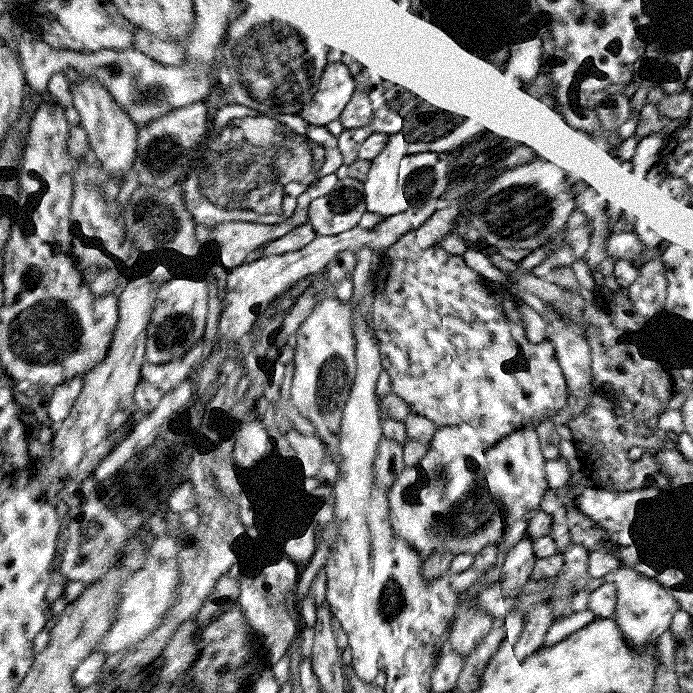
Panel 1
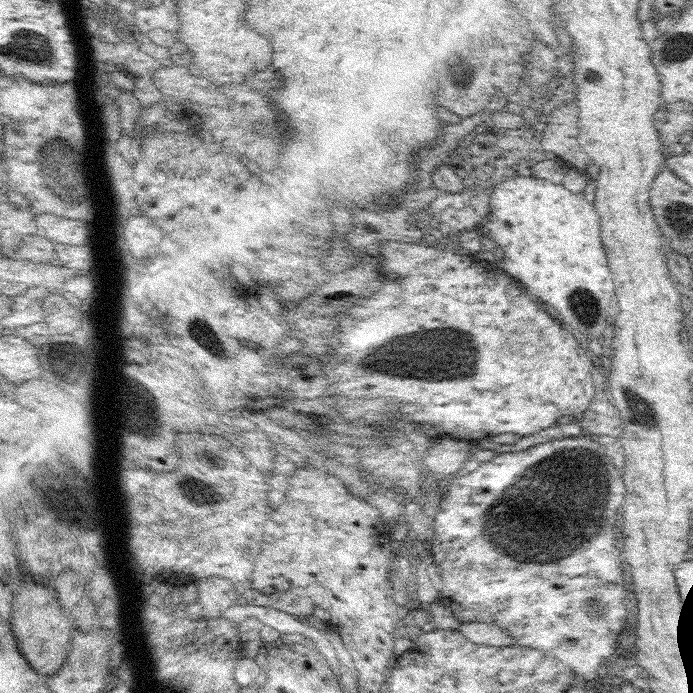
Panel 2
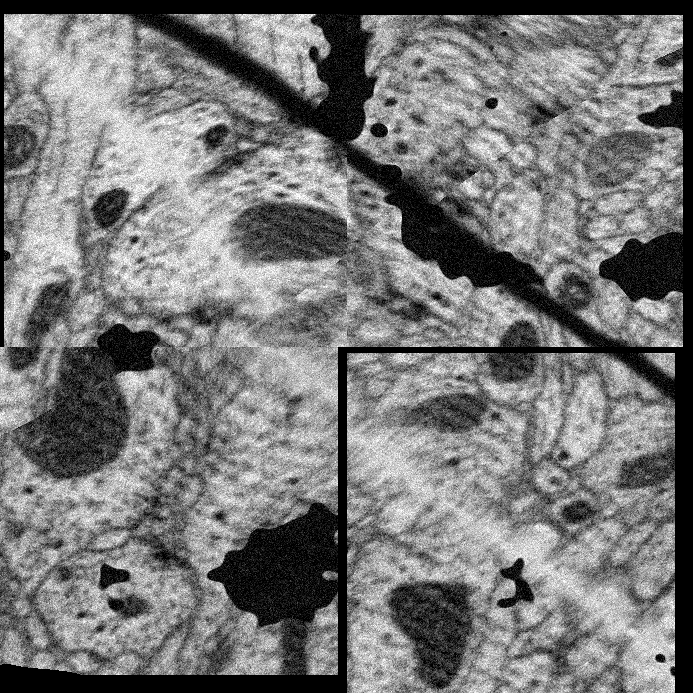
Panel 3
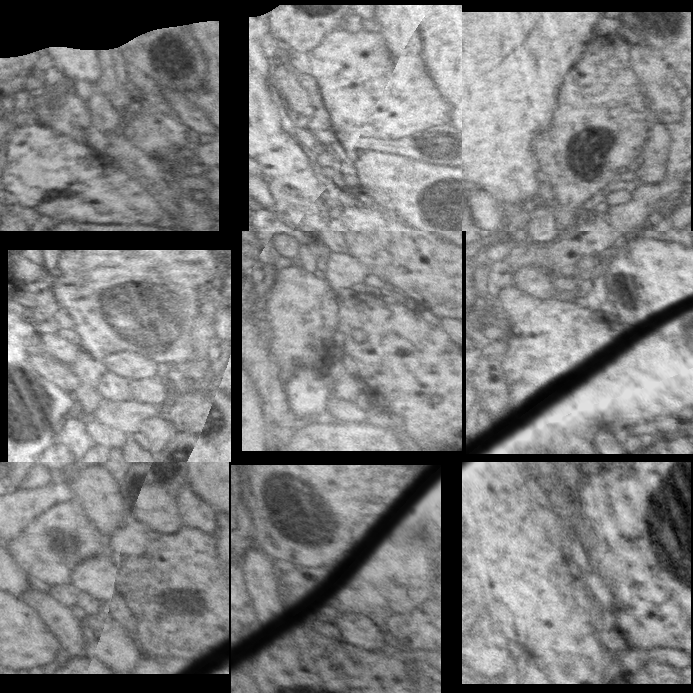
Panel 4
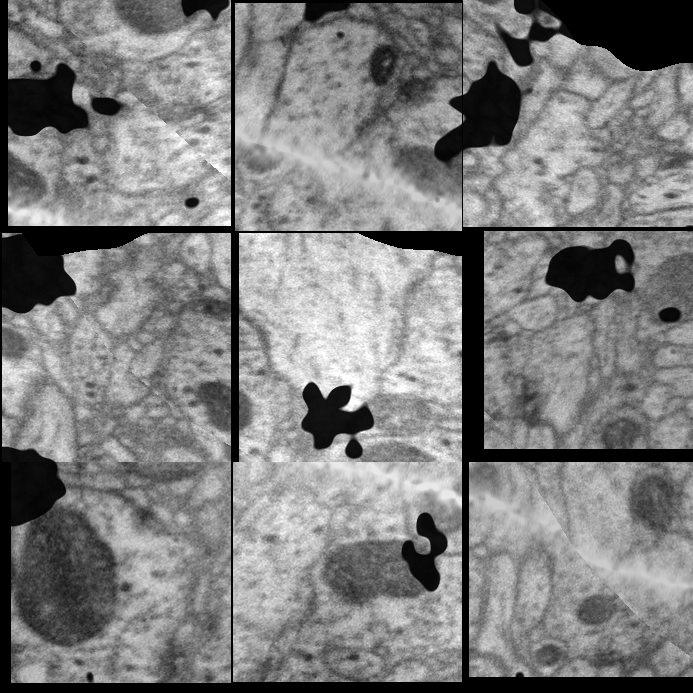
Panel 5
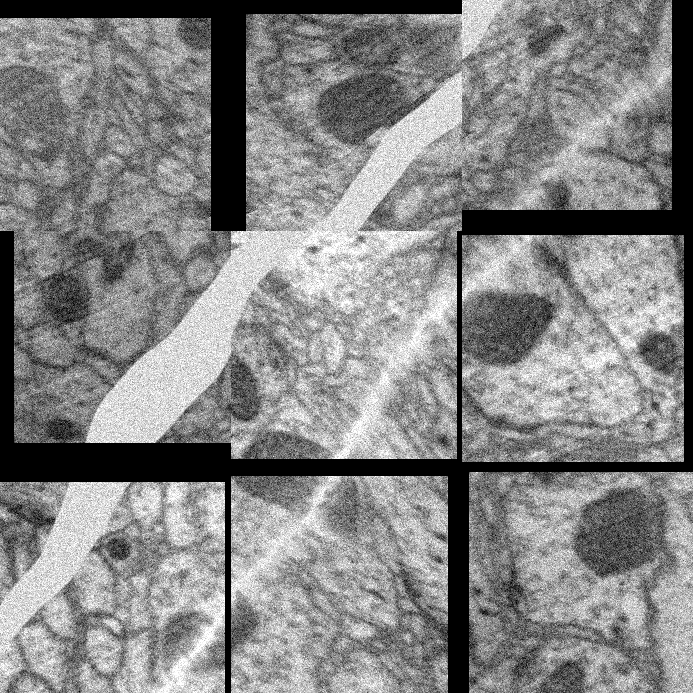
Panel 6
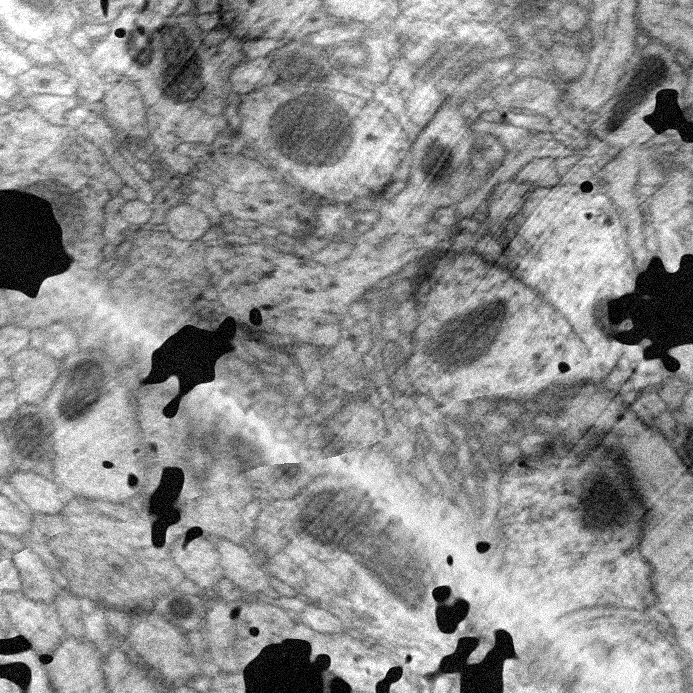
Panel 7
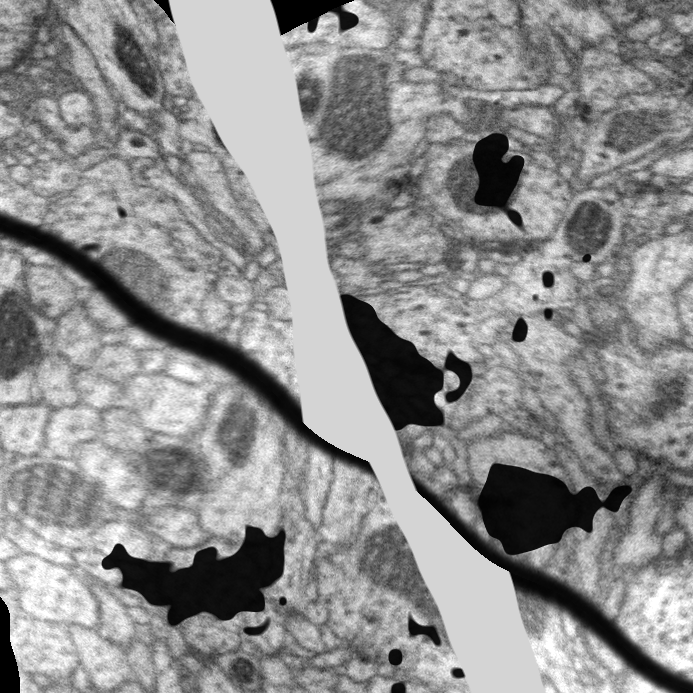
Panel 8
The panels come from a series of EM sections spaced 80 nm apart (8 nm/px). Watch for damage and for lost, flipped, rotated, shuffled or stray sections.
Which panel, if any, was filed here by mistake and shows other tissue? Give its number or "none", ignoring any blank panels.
1

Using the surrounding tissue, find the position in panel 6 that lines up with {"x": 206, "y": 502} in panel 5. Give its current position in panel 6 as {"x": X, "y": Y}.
{"x": 468, "y": 444}

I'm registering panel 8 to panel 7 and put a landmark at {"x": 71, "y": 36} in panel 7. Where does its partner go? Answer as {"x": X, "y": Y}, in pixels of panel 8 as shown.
{"x": 156, "y": 97}

